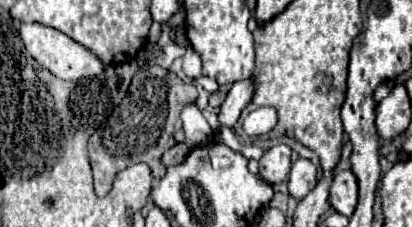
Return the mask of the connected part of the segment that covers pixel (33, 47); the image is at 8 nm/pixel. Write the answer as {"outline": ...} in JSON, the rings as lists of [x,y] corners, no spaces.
{"outline":[[[24,23],[20,27],[20,37],[26,45],[26,51],[30,51],[30,55],[38,63],[42,63],[42,67],[46,67],[48,71],[58,75],[58,79],[94,77],[94,75],[100,75],[108,67],[96,53],[92,53],[90,49],[76,43],[74,39],[70,39],[68,35],[64,35],[62,31],[58,31],[54,27],[46,27],[46,25],[40,25],[40,23]]]}

